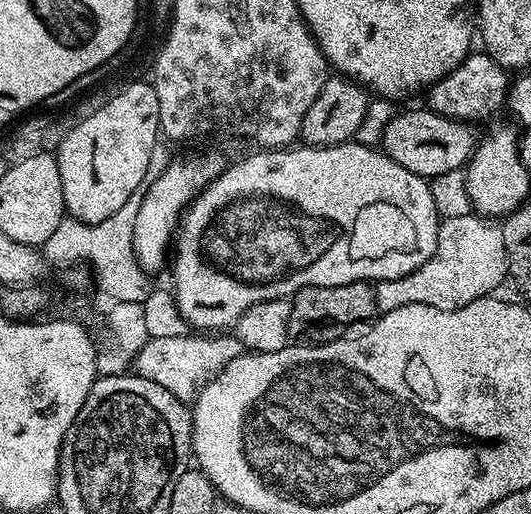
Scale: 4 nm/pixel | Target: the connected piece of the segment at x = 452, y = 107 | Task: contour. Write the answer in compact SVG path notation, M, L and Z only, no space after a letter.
M484 52L470 53L468 58L461 61L457 70L440 79L427 91L428 109L445 118L455 118L458 122L478 124L484 118L497 114L507 102L507 87L511 78L504 66Z

